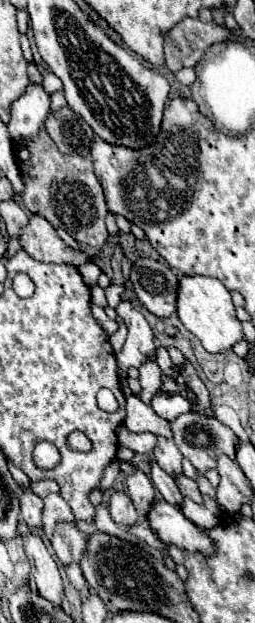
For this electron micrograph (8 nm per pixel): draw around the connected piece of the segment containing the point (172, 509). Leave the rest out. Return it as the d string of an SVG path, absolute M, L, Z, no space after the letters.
M165 500L153 502L151 510L147 512L149 528L157 534L163 544L175 544L189 552L213 552L213 542L191 522L183 516L177 506L167 504Z

